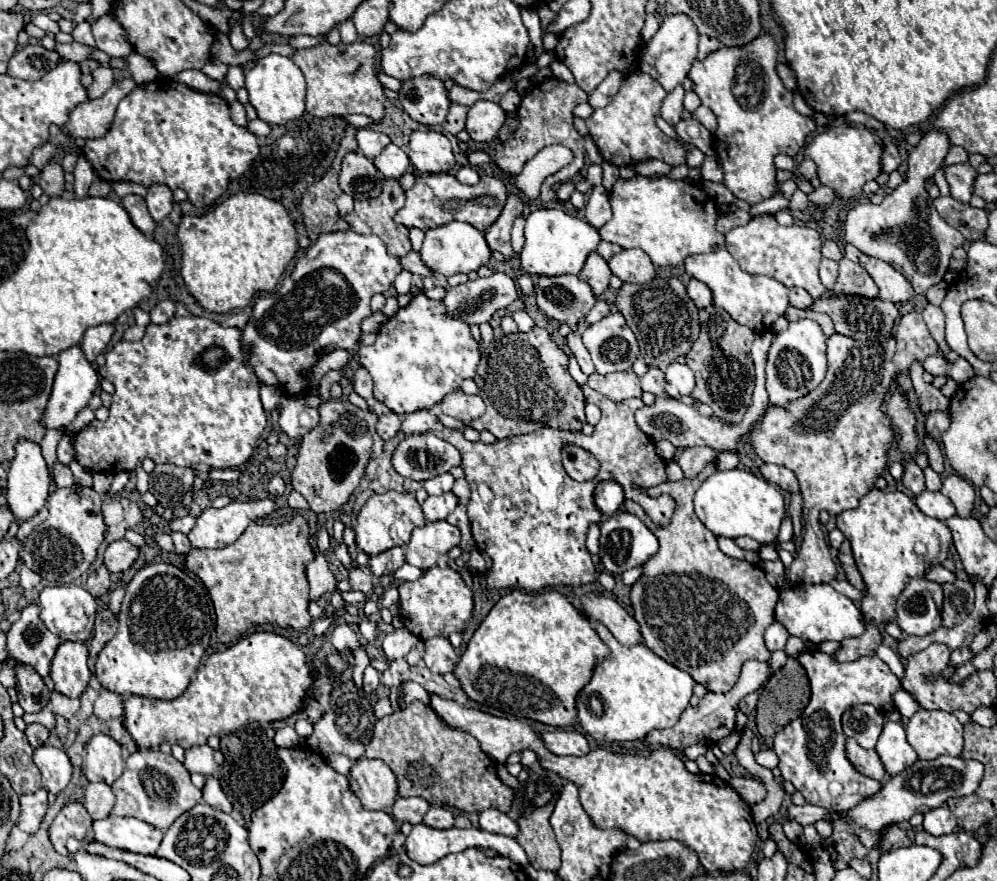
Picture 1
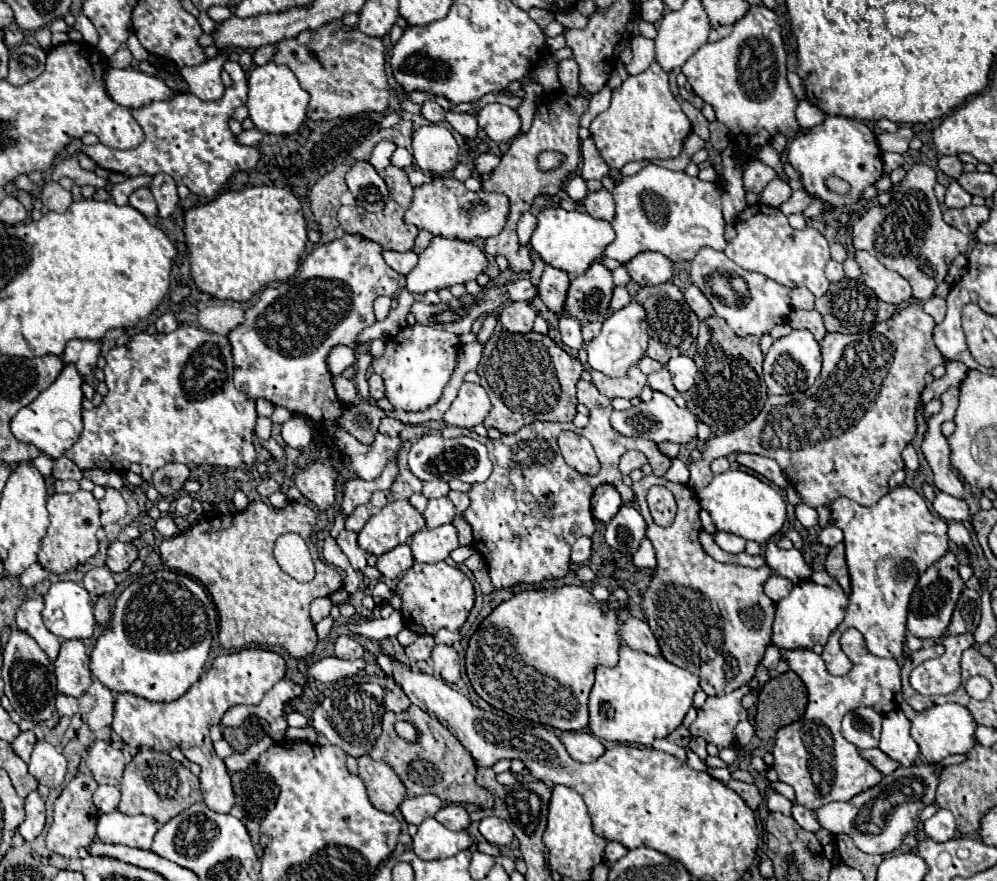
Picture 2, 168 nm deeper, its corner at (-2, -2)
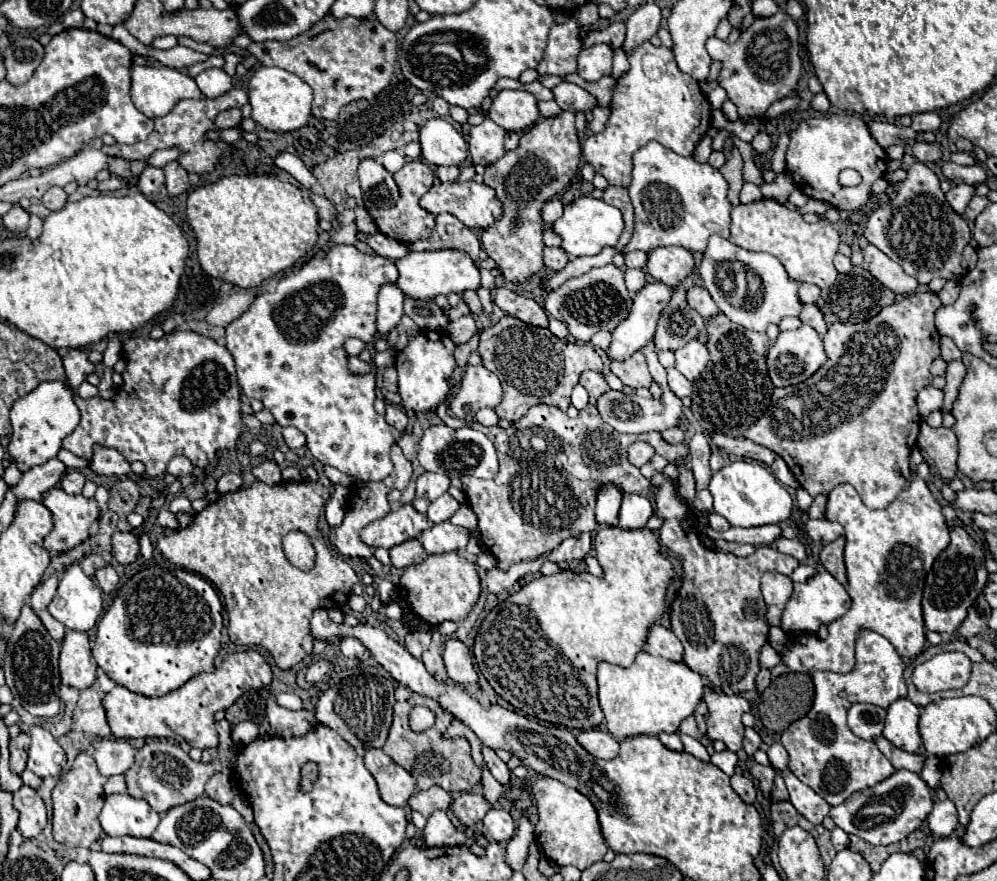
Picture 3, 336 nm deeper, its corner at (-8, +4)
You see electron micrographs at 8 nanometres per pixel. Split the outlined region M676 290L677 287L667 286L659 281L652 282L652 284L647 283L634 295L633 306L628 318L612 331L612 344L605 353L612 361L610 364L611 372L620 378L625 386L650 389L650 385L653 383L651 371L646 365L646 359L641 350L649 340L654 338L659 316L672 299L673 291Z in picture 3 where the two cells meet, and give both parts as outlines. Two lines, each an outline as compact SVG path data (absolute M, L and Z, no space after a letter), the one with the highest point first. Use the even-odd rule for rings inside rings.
M655 281L652 284L647 283L634 295L628 318L612 331L612 344L605 352L611 360L624 361L631 358L632 354L641 351L646 343L654 338L659 316L672 299L673 291L676 290L675 286L667 286L663 282Z
M637 351L624 361L611 360L610 369L625 386L649 388L653 381L643 352Z

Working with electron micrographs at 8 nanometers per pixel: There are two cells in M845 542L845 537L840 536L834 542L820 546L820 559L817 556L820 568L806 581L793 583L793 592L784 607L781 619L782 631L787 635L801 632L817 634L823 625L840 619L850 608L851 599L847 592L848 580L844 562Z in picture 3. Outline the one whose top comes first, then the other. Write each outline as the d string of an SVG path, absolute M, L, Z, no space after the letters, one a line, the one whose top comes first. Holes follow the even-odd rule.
M840 536L834 542L820 546L820 559L817 562L820 568L827 570L842 586L847 587L847 572L844 562L845 537Z
M818 568L815 574L810 575L806 581L793 583L793 592L782 614L782 631L787 635L801 632L817 634L823 625L828 625L844 616L850 604L851 599L847 587L842 586L827 570Z

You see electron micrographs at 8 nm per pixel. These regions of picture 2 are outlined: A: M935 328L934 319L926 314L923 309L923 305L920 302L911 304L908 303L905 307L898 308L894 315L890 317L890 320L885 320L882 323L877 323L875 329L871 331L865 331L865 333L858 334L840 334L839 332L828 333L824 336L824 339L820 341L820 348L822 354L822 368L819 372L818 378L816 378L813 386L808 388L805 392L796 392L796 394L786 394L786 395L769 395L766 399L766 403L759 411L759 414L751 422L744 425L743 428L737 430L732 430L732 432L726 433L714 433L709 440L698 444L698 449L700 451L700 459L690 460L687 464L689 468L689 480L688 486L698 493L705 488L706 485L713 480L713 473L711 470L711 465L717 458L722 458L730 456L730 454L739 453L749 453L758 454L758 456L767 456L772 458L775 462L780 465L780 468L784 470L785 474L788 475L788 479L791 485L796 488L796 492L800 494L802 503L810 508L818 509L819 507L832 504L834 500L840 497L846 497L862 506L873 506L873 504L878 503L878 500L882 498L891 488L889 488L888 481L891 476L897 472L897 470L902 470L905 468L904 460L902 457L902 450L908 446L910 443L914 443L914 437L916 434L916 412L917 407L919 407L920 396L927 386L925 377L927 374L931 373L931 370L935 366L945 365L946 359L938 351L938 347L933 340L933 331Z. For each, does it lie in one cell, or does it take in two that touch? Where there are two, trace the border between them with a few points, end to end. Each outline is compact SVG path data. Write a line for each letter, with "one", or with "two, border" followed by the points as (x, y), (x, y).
A: one

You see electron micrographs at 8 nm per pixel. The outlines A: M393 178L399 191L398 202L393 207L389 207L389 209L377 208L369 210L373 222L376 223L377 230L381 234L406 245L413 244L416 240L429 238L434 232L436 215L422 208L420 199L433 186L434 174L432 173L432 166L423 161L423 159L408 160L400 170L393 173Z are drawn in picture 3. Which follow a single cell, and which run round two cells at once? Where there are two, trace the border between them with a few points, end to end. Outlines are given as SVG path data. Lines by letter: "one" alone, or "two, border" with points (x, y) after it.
A: one

